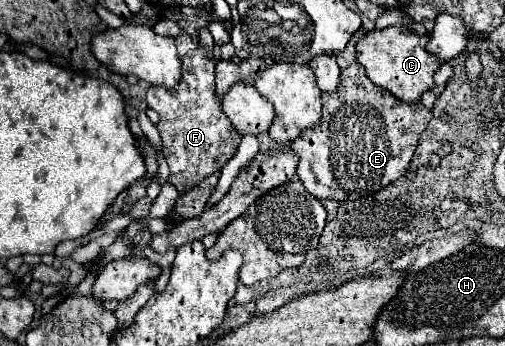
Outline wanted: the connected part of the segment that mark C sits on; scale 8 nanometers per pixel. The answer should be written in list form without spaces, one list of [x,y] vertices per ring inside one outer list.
[[[393,25],[381,31],[369,31],[365,33],[357,43],[357,61],[365,67],[367,77],[379,85],[385,87],[389,93],[393,93],[403,103],[419,103],[421,95],[435,87],[433,75],[441,67],[441,61],[431,55],[425,45],[429,37],[427,35],[415,35],[401,25]]]

